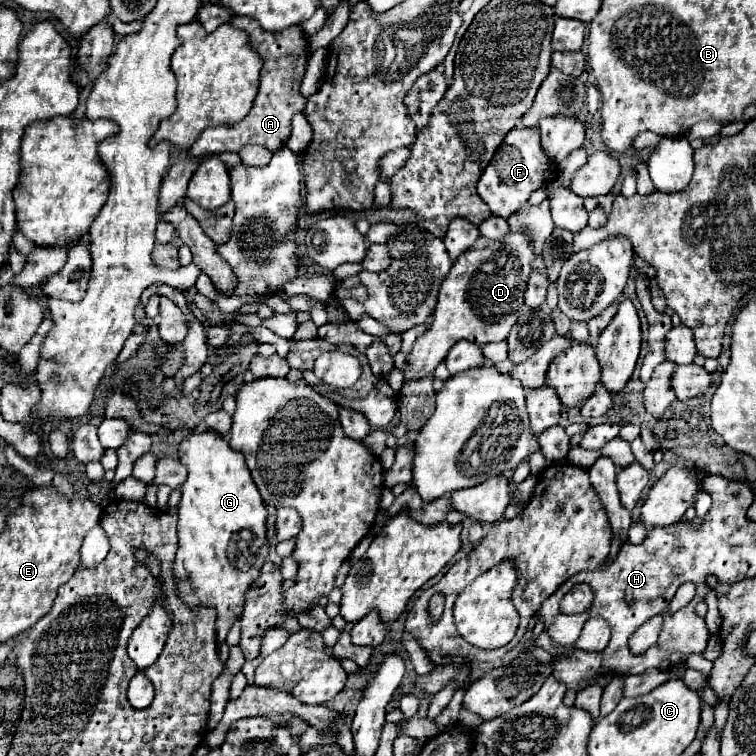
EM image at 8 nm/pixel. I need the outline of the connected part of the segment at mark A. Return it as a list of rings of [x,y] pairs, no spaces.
[[[235,16],[231,20],[233,28],[241,28],[249,34],[251,48],[261,56],[263,68],[261,68],[261,80],[259,80],[259,92],[255,96],[255,104],[251,112],[235,124],[215,126],[201,132],[197,142],[191,146],[189,156],[205,156],[205,154],[219,154],[219,152],[239,152],[247,144],[259,144],[263,148],[269,148],[271,152],[283,148],[291,136],[291,120],[297,112],[305,110],[307,98],[301,96],[301,80],[305,74],[309,48],[307,38],[301,30],[301,26],[285,28],[283,32],[265,32],[261,26],[251,18]]]

